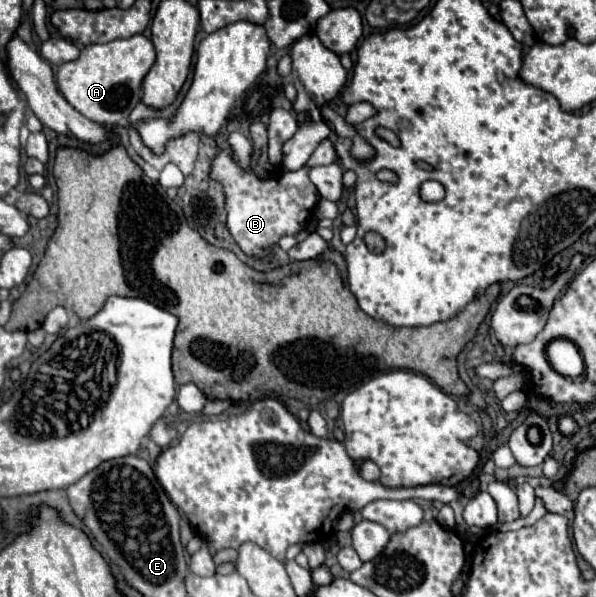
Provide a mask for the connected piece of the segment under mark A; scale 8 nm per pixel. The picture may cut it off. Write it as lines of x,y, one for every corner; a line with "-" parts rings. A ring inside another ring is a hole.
145,35
113,39
103,45
87,45
79,59
57,69
57,87
83,117
97,123
123,123
141,101
141,81
155,63
155,47

